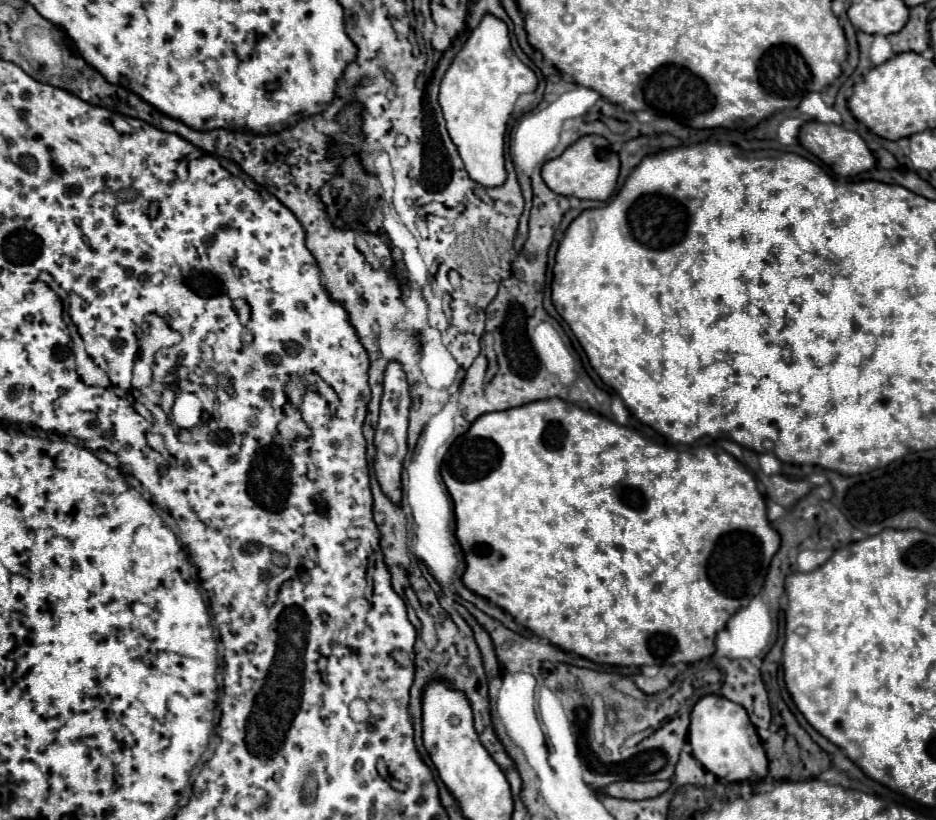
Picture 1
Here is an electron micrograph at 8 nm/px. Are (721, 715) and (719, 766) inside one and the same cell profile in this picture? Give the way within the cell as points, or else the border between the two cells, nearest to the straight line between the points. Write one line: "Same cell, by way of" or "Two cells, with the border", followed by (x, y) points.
Same cell, by way of (713, 762)

